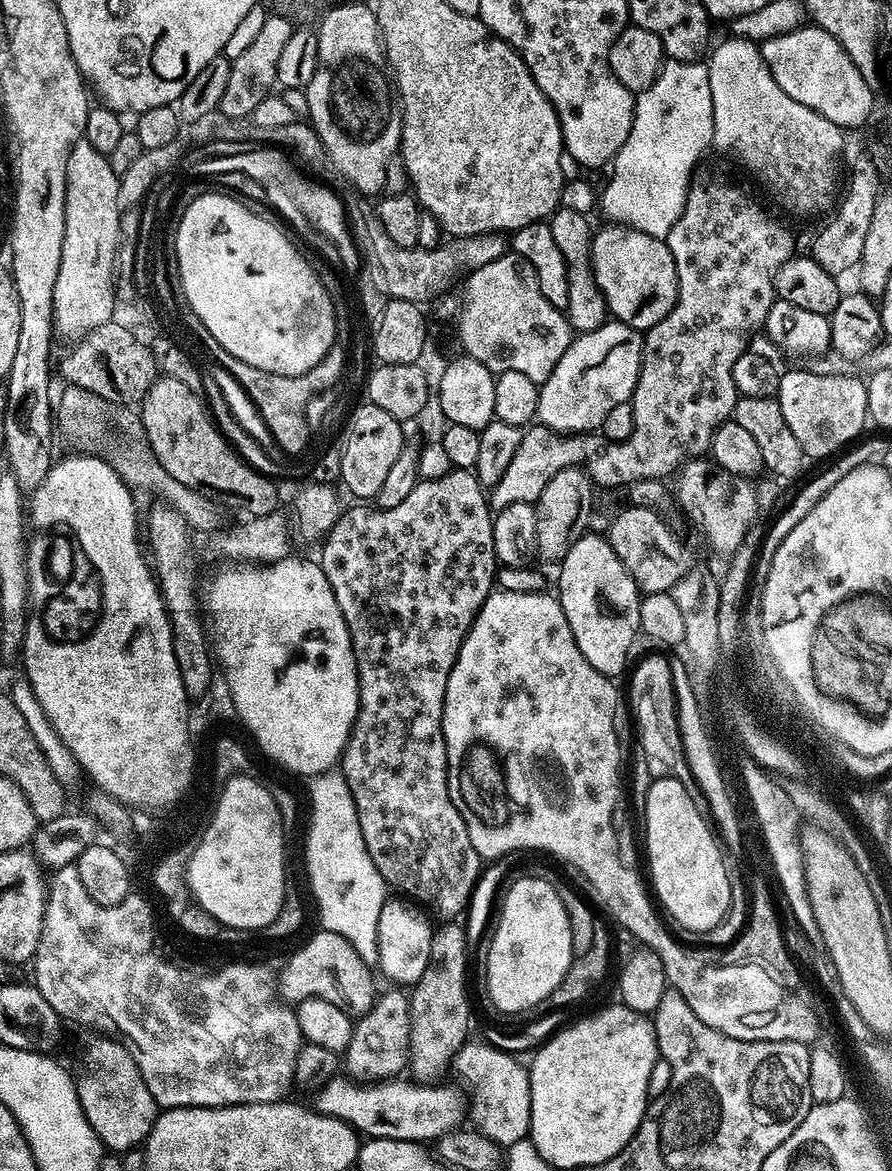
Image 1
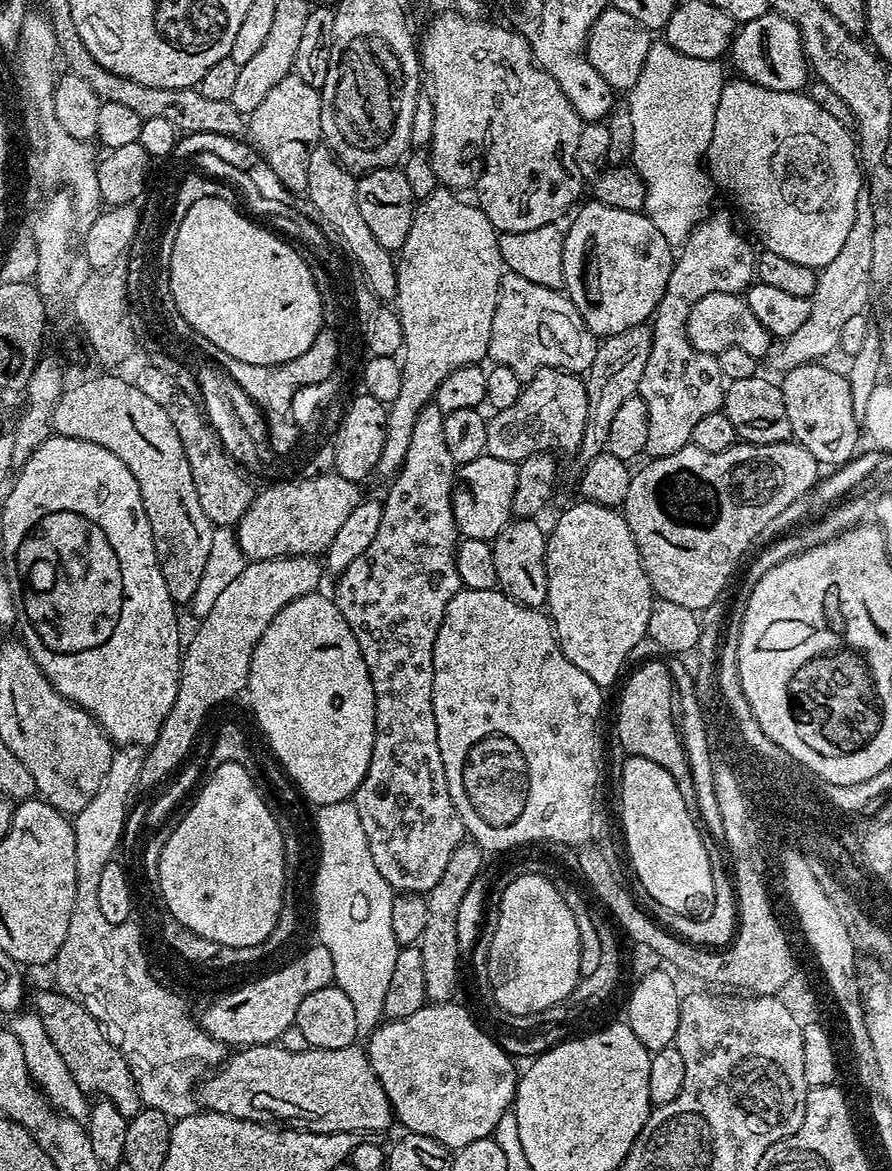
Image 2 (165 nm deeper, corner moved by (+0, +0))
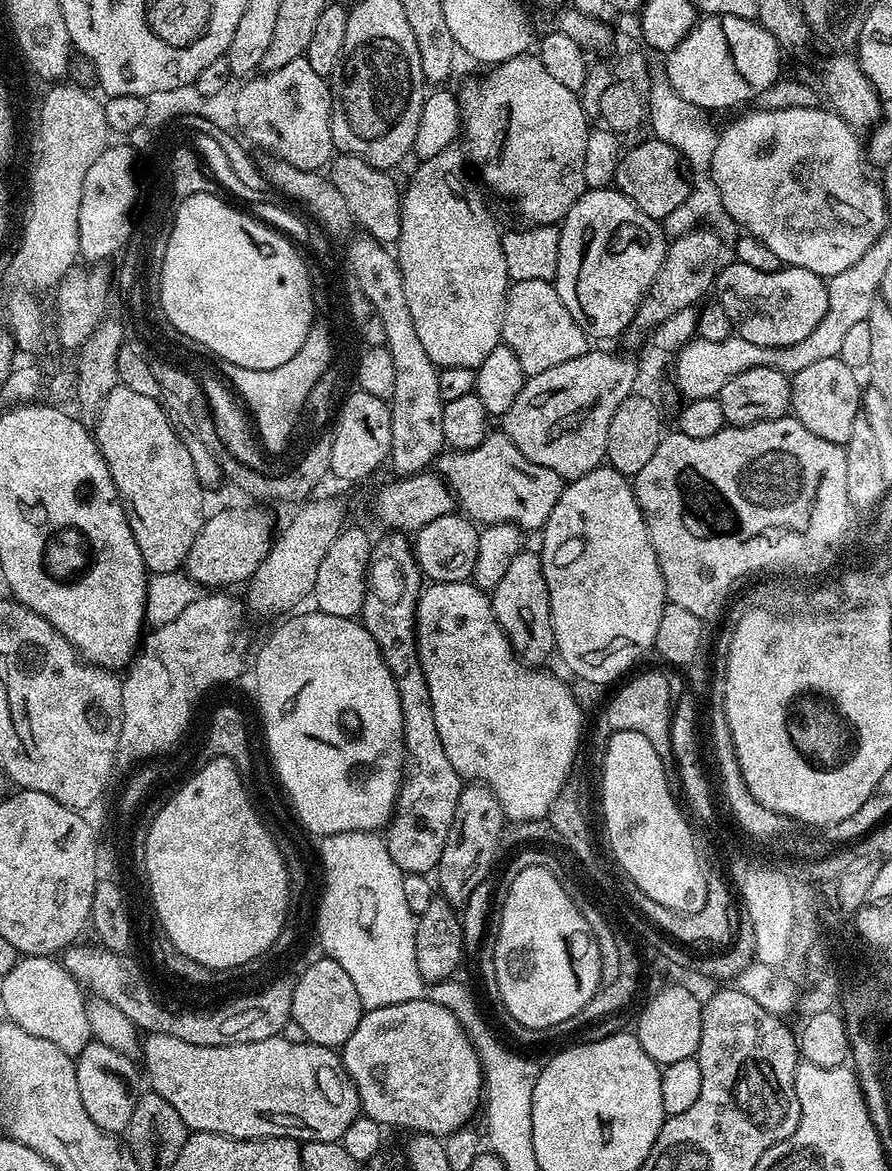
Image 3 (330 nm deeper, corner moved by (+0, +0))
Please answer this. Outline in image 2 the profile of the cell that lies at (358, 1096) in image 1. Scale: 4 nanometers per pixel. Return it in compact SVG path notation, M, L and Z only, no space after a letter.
M250 1044L241 1047L234 1056L229 1055L201 1083L198 1100L209 1112L226 1114L239 1120L265 1119L264 1112L277 1116L280 1122L295 1122L309 1132L384 1132L394 1124L392 1103L388 1100L382 1082L378 1080L363 1047L351 1044L338 1050L309 1047L301 1052L286 1050L275 1044Z

